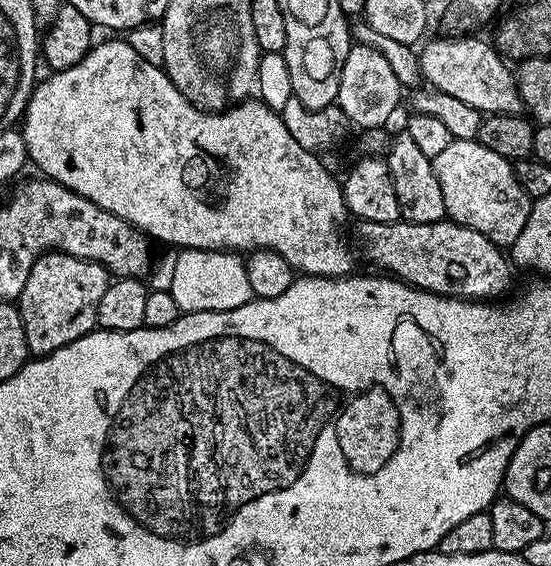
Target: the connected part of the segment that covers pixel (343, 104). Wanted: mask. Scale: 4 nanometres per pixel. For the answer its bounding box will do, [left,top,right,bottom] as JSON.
[337,44,405,132]

